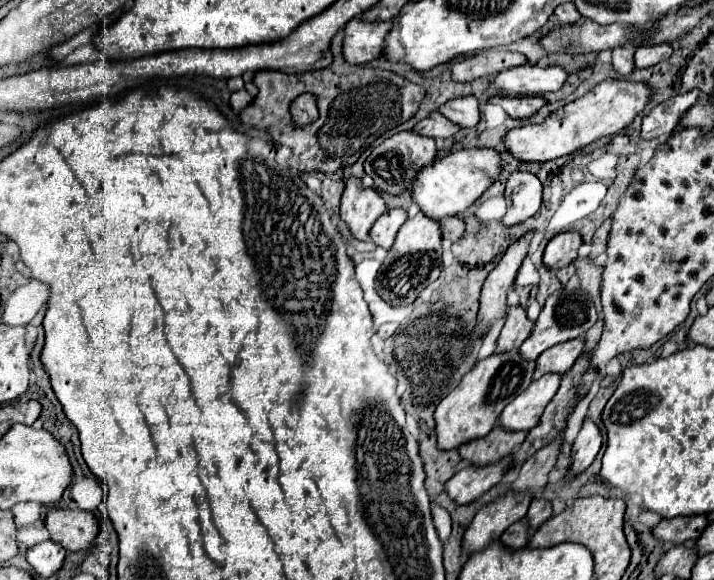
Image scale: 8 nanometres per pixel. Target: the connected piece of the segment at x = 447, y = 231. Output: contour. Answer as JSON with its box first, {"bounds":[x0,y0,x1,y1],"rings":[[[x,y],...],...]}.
{"bounds":[440,217,464,243],"rings":[[[448,217],[446,221],[440,221],[440,225],[442,225],[442,235],[452,243],[456,243],[464,235],[464,221],[458,217]]]}

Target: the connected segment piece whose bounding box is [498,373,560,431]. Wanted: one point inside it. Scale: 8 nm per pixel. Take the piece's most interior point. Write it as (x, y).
(522, 414)

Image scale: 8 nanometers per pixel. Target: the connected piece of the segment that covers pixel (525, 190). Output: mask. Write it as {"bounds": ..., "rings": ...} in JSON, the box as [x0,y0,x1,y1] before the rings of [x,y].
{"bounds":[500,173,542,227],"rings":[[[512,173],[506,181],[506,203],[508,211],[500,219],[504,227],[524,223],[532,217],[542,203],[542,185],[532,173]]]}

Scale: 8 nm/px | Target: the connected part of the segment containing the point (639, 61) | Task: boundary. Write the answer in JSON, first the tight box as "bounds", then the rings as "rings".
{"bounds":[634,43,672,69],"rings":[[[662,43],[662,45],[650,45],[650,47],[638,47],[636,55],[634,55],[634,63],[638,69],[642,67],[652,67],[664,59],[668,59],[672,55],[672,47]]]}

